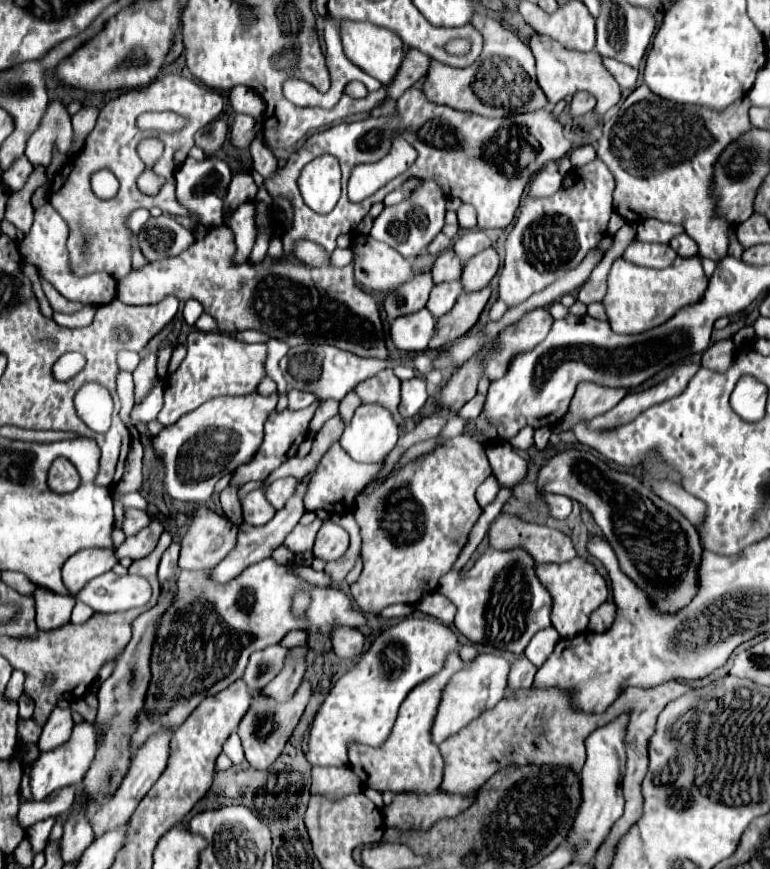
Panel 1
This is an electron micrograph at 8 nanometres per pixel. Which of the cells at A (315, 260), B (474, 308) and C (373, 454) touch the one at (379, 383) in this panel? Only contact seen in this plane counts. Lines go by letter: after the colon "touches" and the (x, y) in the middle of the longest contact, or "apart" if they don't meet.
A: apart
B: apart
C: touches (386, 408)

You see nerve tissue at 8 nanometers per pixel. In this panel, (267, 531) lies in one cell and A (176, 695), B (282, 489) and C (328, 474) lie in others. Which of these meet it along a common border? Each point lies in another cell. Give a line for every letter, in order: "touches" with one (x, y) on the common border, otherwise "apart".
A: touches (235, 576)
B: touches (289, 498)
C: touches (305, 492)

